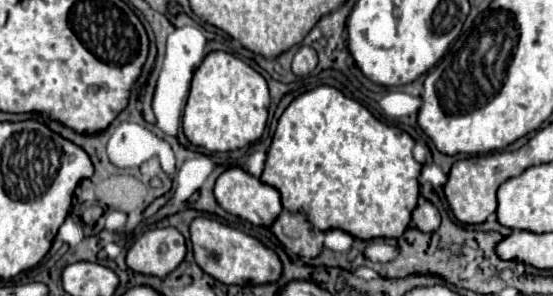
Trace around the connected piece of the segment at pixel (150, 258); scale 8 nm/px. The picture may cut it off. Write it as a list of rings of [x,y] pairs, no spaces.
[[[175,228],[147,230],[127,252],[127,266],[141,274],[167,276],[185,258],[185,238]]]

